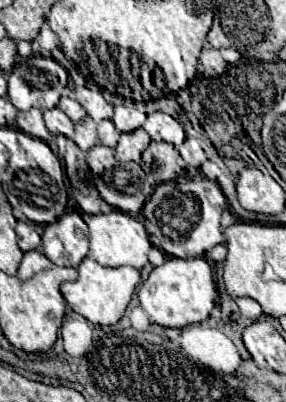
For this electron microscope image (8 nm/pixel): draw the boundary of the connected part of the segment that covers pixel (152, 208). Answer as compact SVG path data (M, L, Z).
M196 176L192 180L176 178L172 182L158 184L146 200L142 214L146 218L144 226L150 234L150 242L156 248L162 248L168 256L196 258L224 242L220 232L220 216L226 208L228 200L224 198L218 182L208 180L206 176Z

